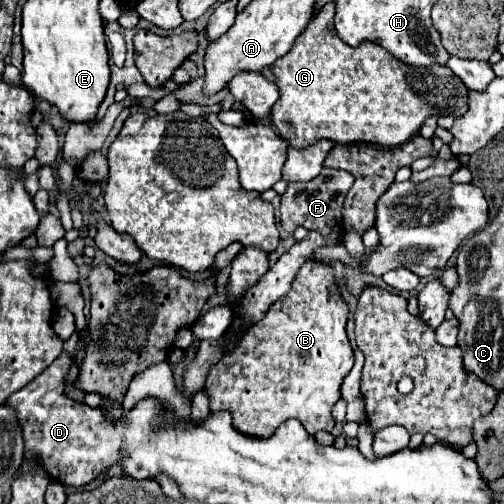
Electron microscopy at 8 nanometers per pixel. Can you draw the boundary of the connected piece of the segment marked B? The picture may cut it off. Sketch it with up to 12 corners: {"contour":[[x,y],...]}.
{"contour":[[333,269],[291,291],[209,371],[249,437],[311,435],[353,367]]}

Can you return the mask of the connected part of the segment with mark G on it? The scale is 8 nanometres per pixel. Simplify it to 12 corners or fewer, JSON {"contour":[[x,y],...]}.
{"contour":[[325,5],[263,77],[291,147],[397,147],[463,117],[445,65],[345,45]]}

